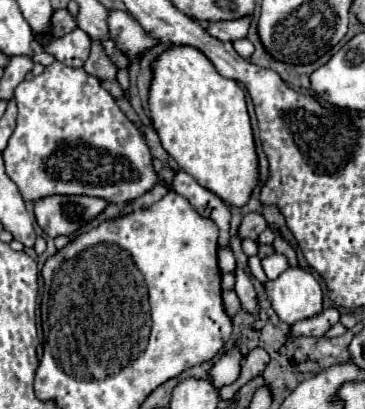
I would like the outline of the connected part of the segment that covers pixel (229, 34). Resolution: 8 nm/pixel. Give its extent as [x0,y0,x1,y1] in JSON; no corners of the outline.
[206,18,250,42]

